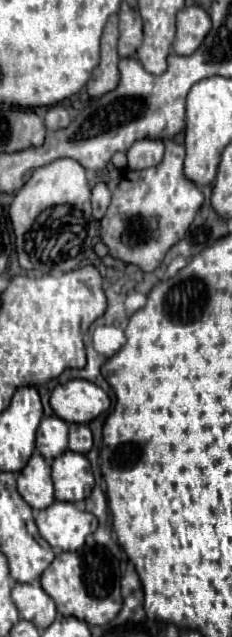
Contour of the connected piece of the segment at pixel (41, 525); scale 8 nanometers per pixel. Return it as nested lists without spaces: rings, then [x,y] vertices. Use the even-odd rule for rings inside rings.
[[[55,501],[53,505],[37,511],[35,523],[39,535],[59,551],[77,551],[83,547],[85,537],[97,529],[95,515],[79,511],[73,503]]]

